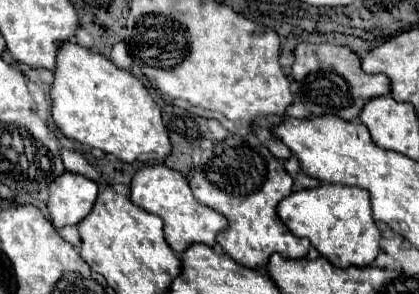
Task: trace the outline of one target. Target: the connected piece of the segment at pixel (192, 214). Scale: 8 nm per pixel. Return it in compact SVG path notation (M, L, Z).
M145 166L137 170L131 182L131 202L139 208L157 214L165 222L165 240L175 254L183 254L191 244L215 246L217 232L227 228L227 218L217 214L213 208L197 202L183 174L167 166Z

